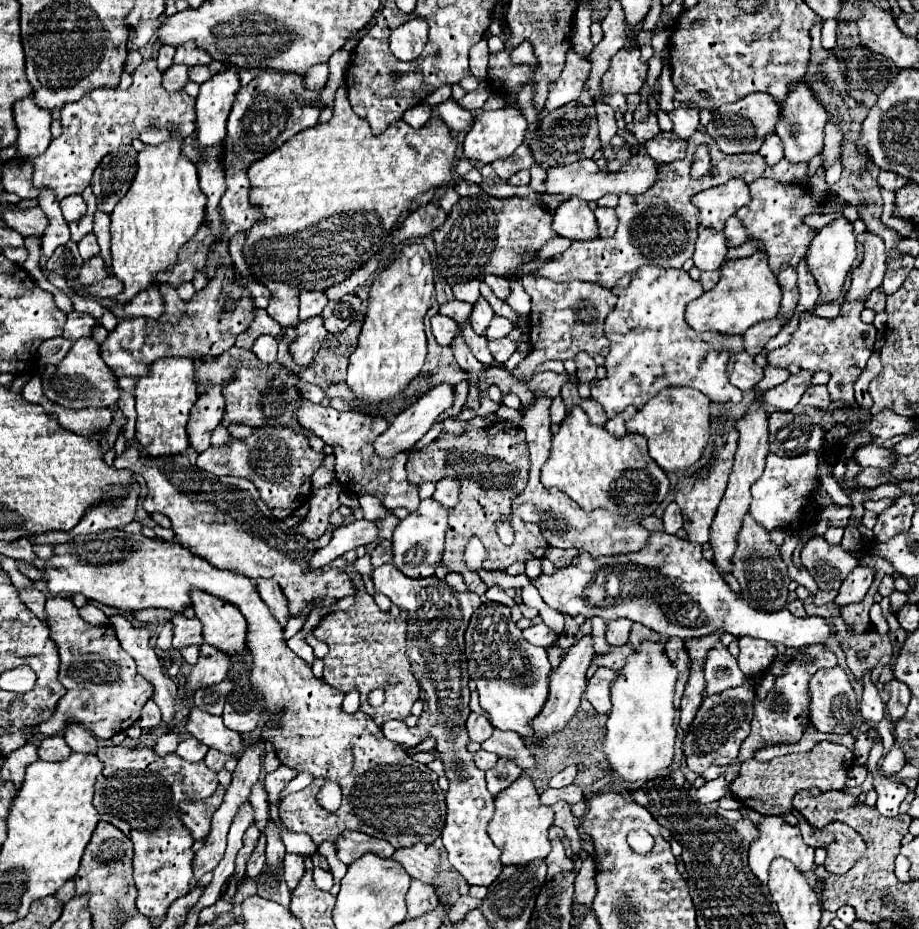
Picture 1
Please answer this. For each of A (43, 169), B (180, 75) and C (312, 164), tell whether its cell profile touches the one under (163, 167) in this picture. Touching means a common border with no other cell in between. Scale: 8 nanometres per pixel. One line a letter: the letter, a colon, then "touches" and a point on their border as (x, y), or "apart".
A: touches (179, 135)
B: apart
C: apart

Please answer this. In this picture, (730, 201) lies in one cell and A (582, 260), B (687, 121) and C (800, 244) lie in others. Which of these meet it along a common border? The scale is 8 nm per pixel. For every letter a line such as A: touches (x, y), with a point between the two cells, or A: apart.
A: touches (710, 188)
B: apart
C: touches (746, 204)

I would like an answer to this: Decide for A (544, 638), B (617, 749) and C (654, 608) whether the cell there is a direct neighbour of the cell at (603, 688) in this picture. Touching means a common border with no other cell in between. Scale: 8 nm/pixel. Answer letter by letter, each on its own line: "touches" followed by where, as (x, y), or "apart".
A: apart
B: touches (609, 692)
C: apart

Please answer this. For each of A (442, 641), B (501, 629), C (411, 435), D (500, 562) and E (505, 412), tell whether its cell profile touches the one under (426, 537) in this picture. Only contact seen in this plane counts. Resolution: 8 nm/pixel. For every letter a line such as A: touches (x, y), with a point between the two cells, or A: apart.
A: touches (409, 576)
B: apart
C: apart
D: touches (444, 536)
E: apart

